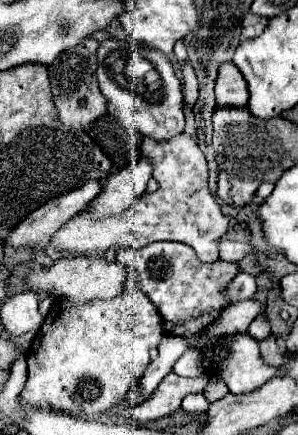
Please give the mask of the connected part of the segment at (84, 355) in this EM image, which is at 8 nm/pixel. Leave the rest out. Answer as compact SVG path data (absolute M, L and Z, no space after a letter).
M124 290L116 298L90 300L84 304L58 298L42 328L38 330L32 348L26 354L28 382L20 398L24 404L30 404L34 408L50 408L80 418L98 416L108 408L122 404L130 396L132 388L136 386L138 378L144 374L150 362L150 348L158 348L164 336L164 320L144 292Z

